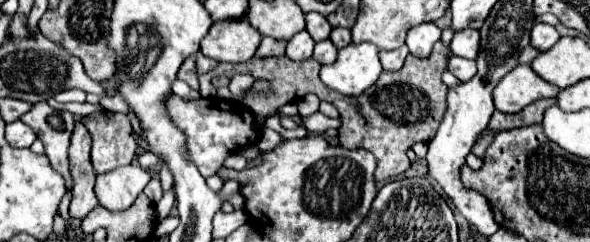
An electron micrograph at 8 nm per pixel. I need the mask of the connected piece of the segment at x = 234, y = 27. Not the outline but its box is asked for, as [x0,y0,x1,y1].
[200,18,260,62]

